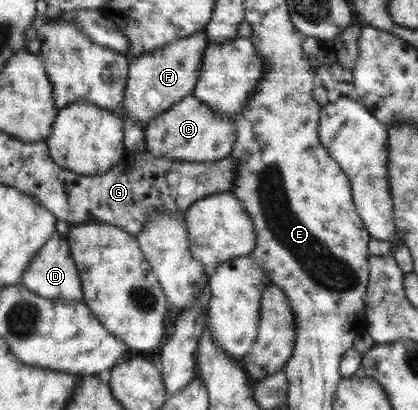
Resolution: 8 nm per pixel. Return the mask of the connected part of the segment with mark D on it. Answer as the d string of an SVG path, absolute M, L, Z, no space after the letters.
M56 230L28 264L26 271L22 274L21 283L40 297L58 300L65 304L80 302L84 297L82 280L76 264L72 261L68 243L64 235L58 234Z

